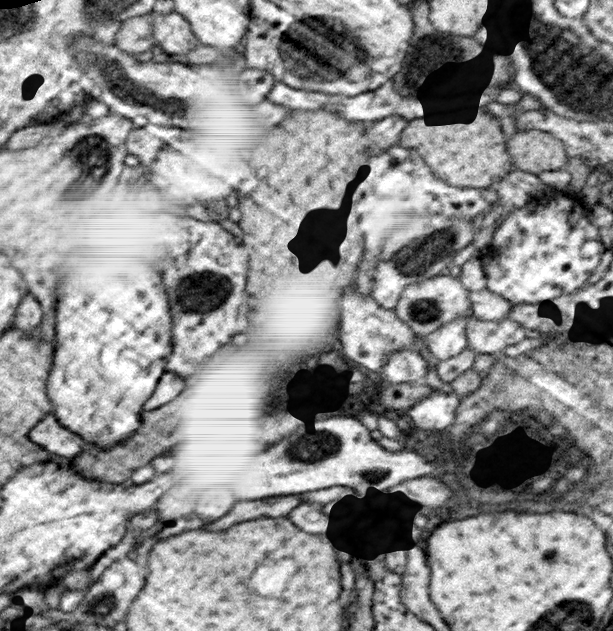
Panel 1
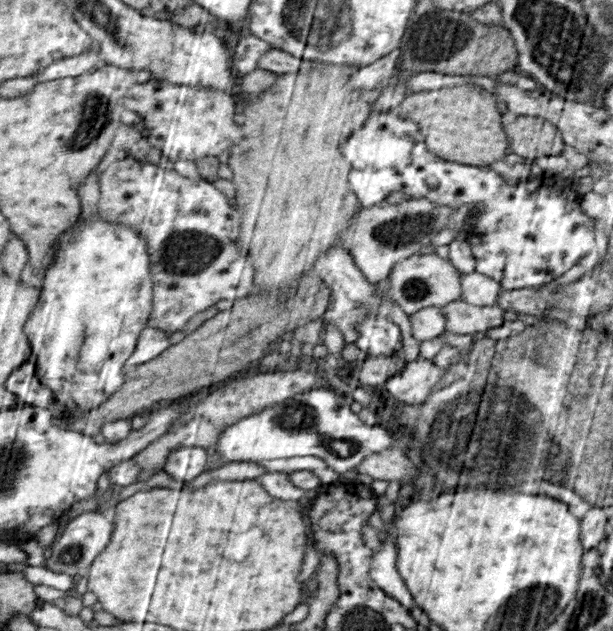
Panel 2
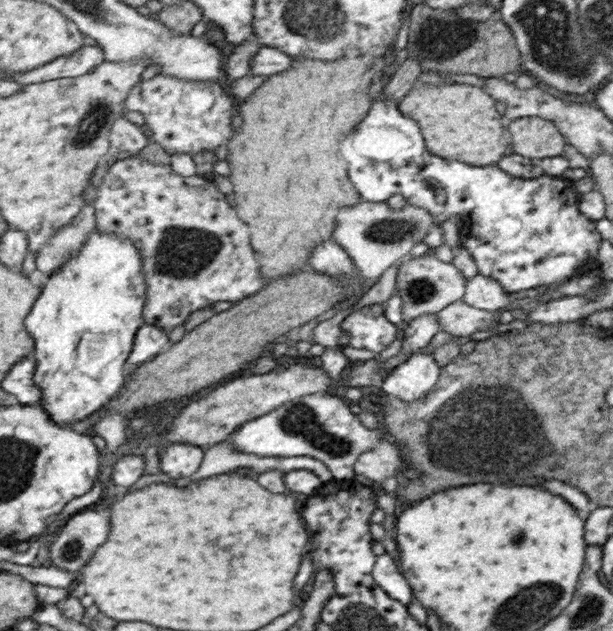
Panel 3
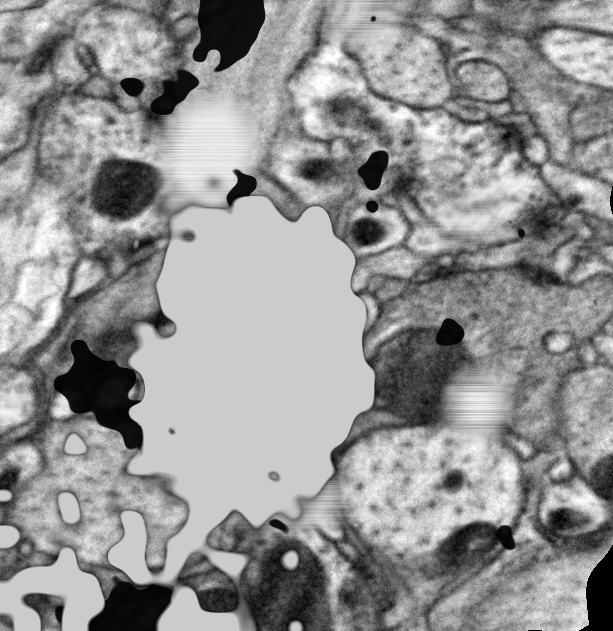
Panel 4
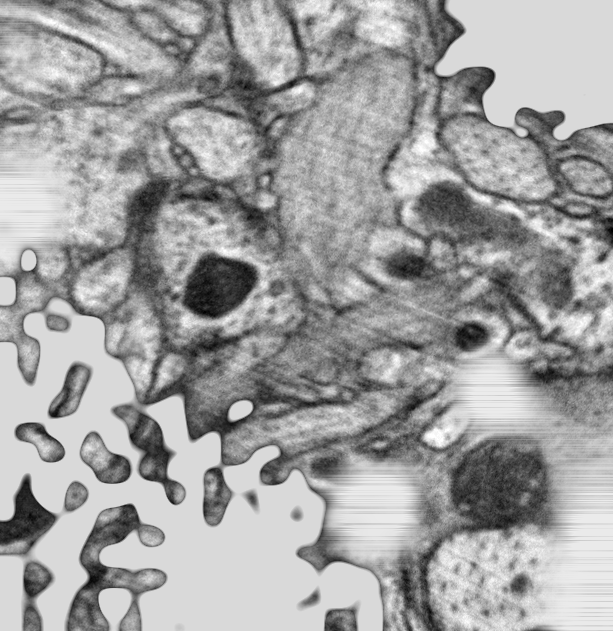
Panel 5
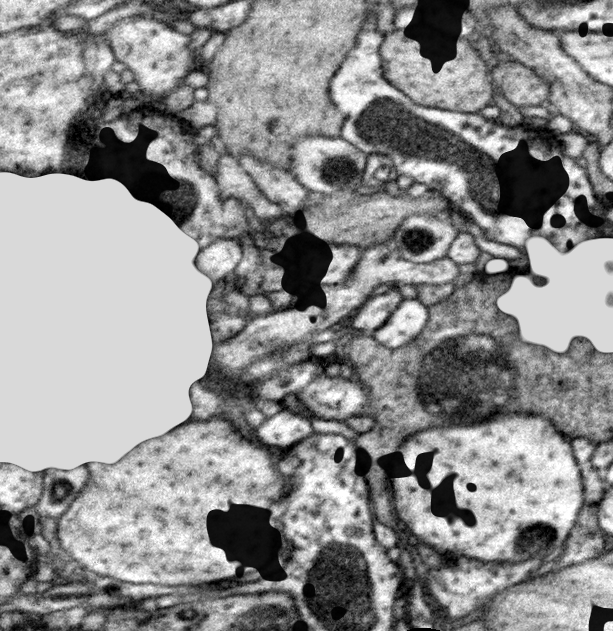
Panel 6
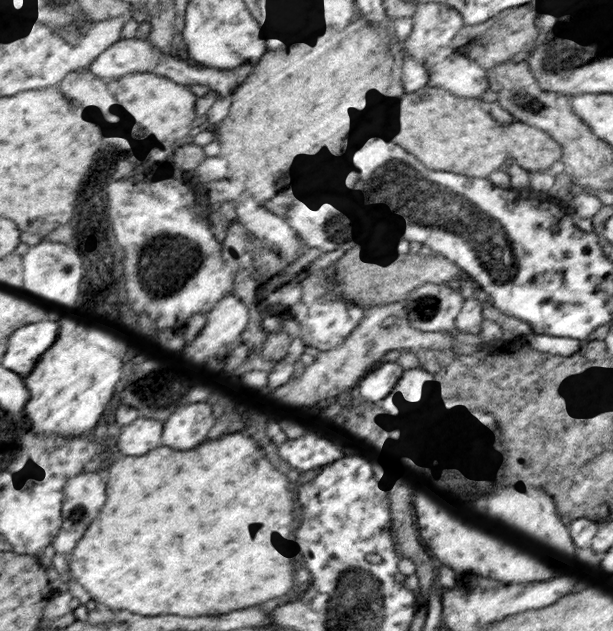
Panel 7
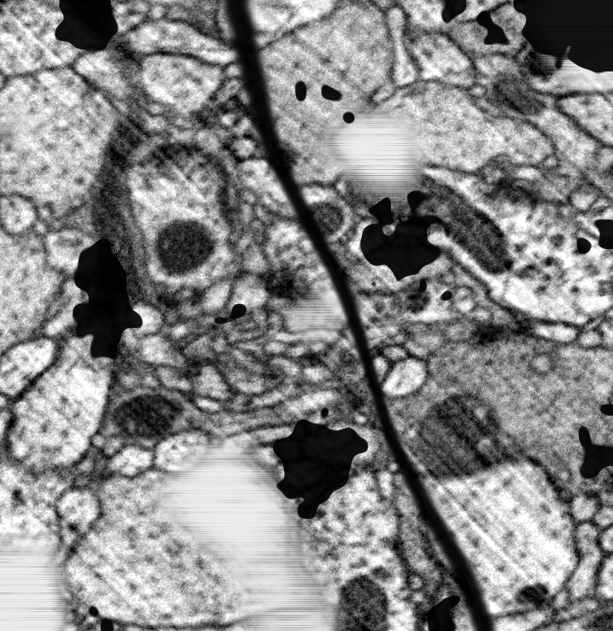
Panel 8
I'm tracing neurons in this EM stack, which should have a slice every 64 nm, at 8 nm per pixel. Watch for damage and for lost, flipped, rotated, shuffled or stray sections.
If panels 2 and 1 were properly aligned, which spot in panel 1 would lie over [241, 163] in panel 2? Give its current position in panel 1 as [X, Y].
[247, 199]

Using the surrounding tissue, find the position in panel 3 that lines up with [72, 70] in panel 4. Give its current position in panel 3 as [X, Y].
[127, 135]

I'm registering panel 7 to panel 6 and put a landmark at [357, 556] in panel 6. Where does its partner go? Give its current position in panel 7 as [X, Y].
[377, 585]

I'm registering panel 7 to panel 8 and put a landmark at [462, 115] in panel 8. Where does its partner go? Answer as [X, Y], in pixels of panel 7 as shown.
[470, 120]

